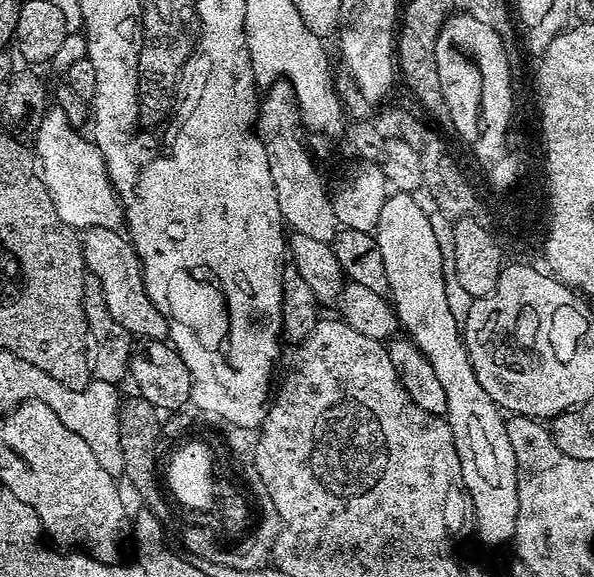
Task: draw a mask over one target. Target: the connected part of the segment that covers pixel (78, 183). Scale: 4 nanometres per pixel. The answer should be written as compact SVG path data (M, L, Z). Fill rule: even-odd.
M60 110L46 111L45 117L39 122L35 137L35 159L39 165L39 175L45 181L45 188L53 199L55 210L64 224L73 230L84 230L103 226L104 228L120 229L123 224L123 209L117 192L103 162L103 154L97 149L88 135L82 134L78 129L67 122L67 114Z

